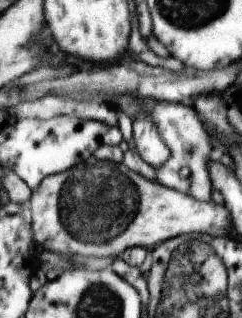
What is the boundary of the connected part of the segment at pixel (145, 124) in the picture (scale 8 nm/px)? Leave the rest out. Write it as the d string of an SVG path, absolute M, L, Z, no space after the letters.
M136 113L134 119L131 119L131 129L134 151L140 155L140 159L144 163L148 163L152 169L162 167L168 159L170 151L163 139L160 139L159 131L156 131L150 115Z

